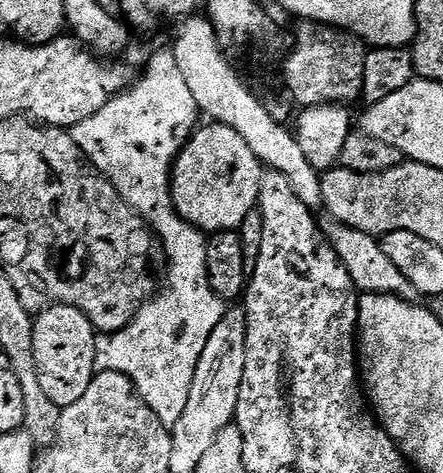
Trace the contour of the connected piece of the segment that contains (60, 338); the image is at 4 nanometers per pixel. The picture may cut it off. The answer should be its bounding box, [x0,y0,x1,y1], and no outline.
[31,303,98,408]

